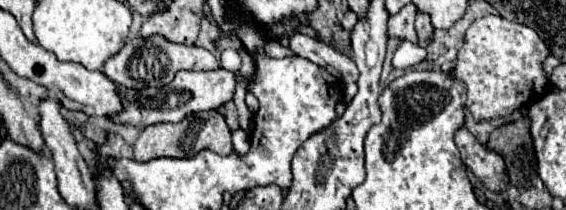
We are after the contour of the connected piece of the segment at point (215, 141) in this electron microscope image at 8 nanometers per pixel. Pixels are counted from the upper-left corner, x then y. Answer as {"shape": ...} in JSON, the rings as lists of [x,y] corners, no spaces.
{"shape":[[[205,110],[205,112],[189,114],[177,124],[163,122],[163,124],[147,126],[145,130],[141,130],[139,138],[133,144],[133,158],[139,160],[139,162],[147,162],[147,160],[153,160],[153,158],[163,158],[163,156],[193,158],[201,150],[213,150],[221,156],[227,156],[227,154],[233,152],[231,130],[227,128],[225,118],[217,110]]]}

